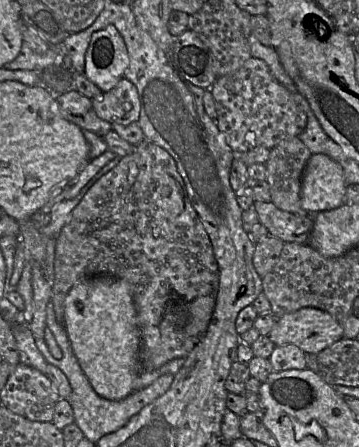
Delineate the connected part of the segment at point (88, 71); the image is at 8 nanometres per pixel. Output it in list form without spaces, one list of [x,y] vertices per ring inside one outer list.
[[[114,25],[96,31],[85,53],[85,76],[102,92],[112,90],[129,67],[125,41]]]

